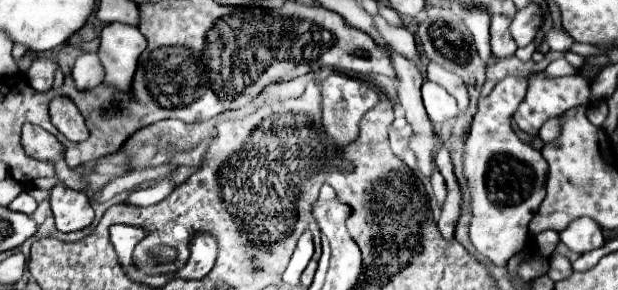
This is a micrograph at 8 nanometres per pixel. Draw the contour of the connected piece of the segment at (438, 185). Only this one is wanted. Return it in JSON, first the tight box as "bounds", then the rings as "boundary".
{"bounds":[431,172,447,206],"boundary":[[[435,172],[435,176],[431,178],[431,184],[433,184],[433,192],[435,192],[435,196],[437,196],[437,202],[439,202],[439,206],[445,202],[445,196],[447,196],[447,188],[445,188],[445,180],[443,180],[443,176],[439,174],[439,172]]]}

